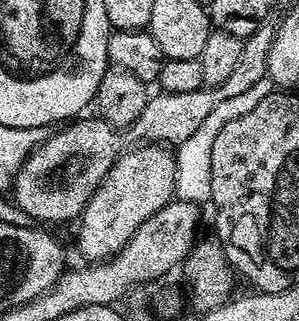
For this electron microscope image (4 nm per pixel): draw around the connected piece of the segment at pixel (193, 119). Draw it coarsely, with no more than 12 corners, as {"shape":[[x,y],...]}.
{"shape":[[275,25],[243,39],[223,84],[151,95],[132,125],[142,142],[182,144],[224,98],[267,79]]}

